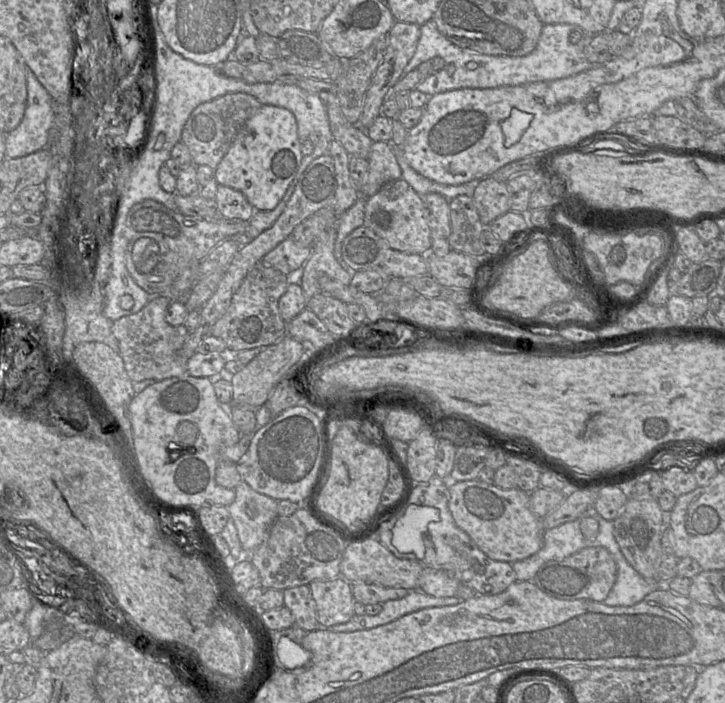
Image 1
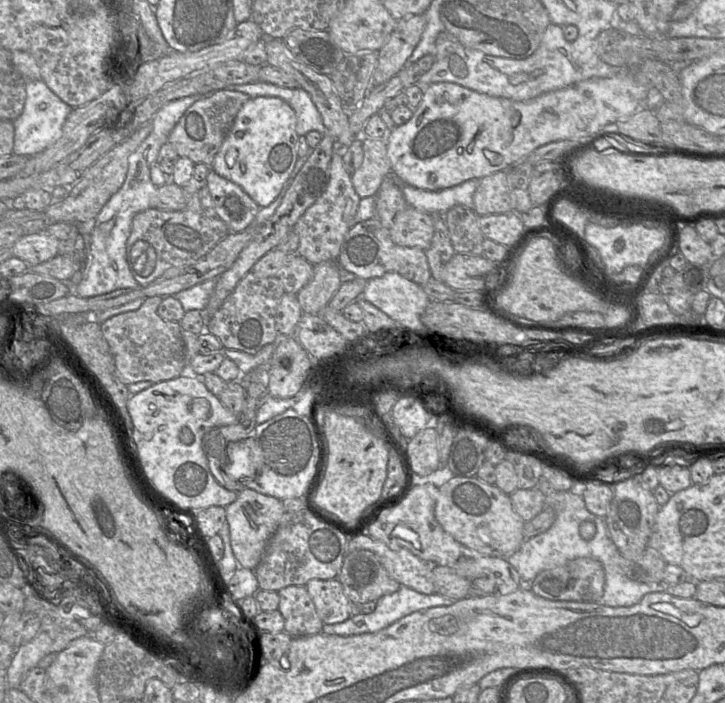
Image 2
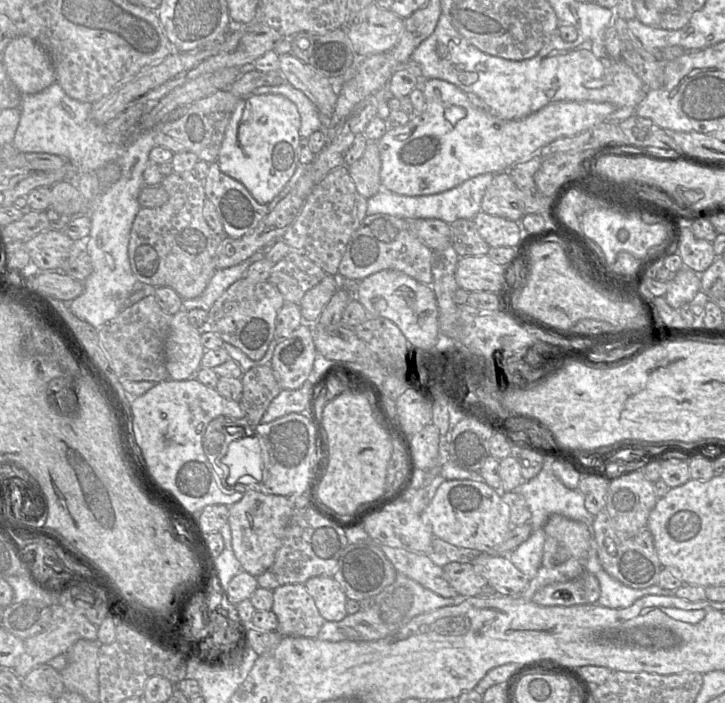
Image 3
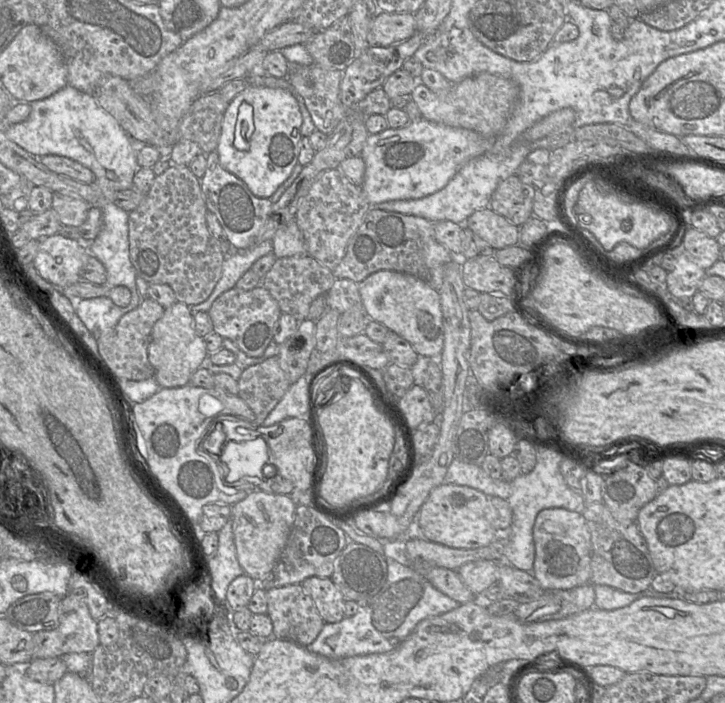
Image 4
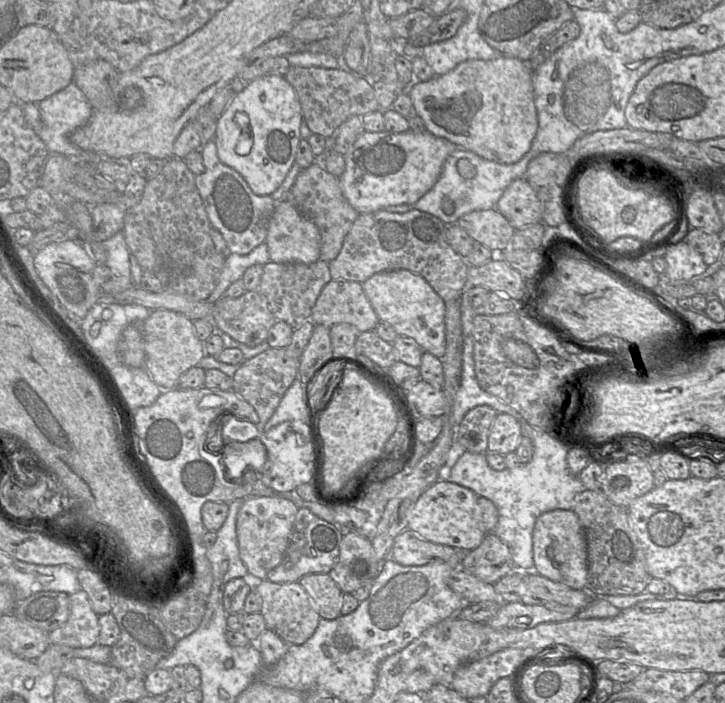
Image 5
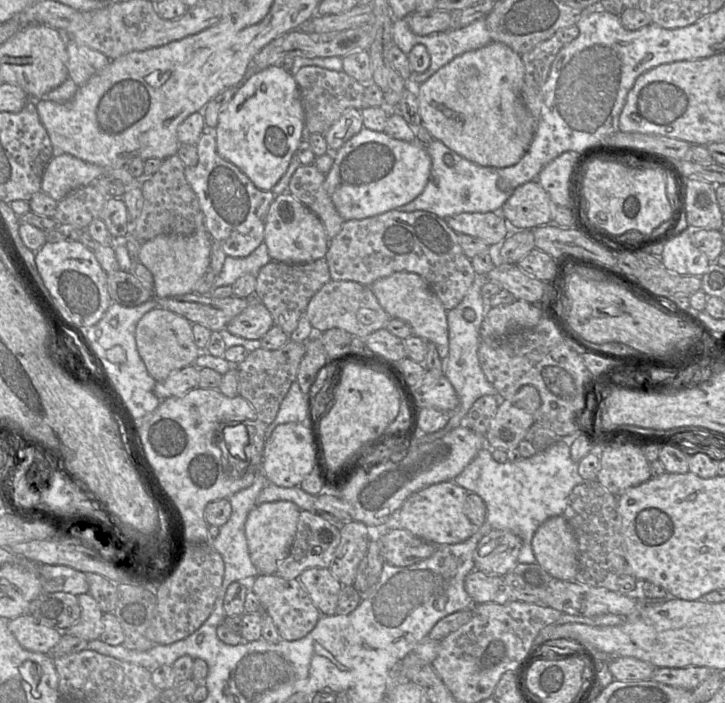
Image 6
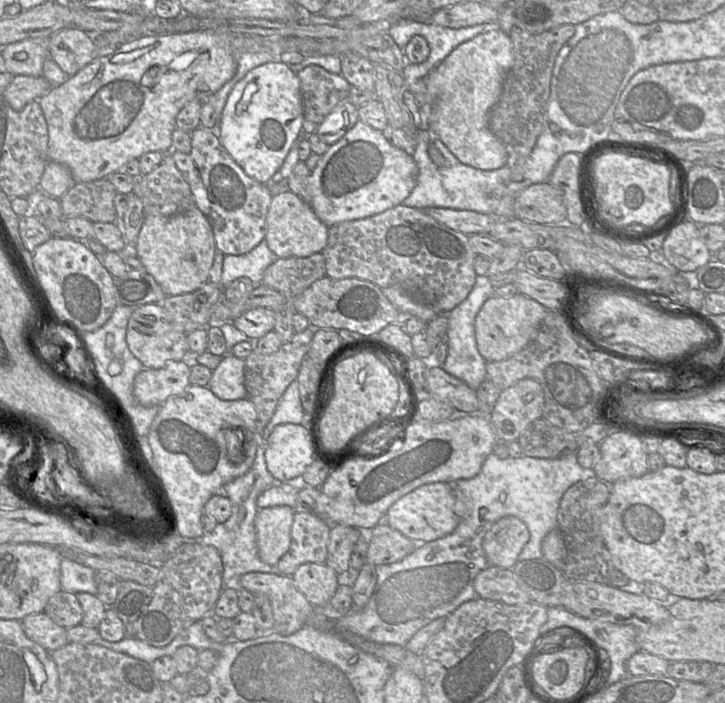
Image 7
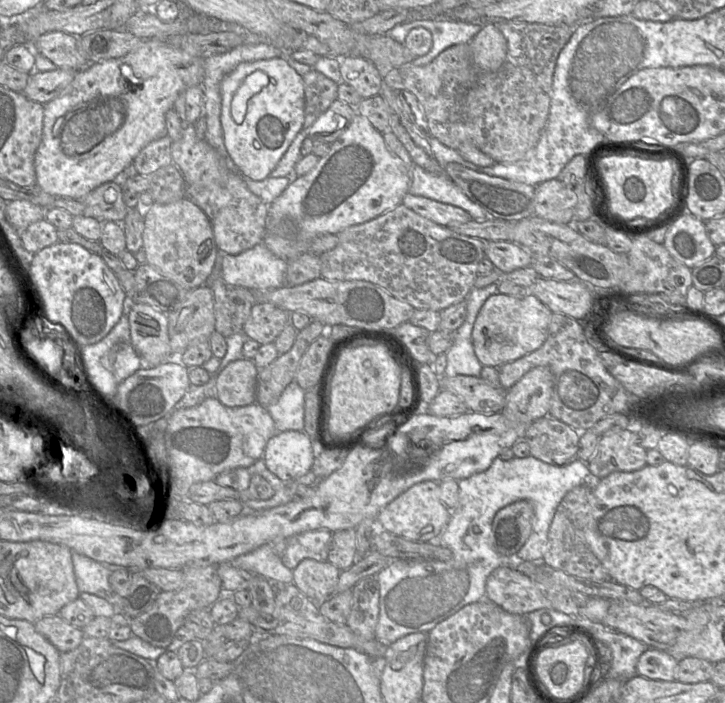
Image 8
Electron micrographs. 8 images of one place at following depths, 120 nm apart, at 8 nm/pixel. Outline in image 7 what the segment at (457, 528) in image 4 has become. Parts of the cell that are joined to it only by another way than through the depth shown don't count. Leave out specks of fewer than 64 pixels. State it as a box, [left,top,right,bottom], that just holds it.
[385,482,460,543]

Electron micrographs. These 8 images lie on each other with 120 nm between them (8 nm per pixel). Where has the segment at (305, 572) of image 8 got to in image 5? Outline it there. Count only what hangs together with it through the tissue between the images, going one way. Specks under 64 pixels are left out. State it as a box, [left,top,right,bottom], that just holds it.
[298,573,344,619]

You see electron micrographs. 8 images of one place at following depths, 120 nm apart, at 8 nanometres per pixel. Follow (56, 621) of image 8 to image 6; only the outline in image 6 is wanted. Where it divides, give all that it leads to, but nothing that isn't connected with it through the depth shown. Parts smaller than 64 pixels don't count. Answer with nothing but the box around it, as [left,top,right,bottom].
[7,614,62,654]

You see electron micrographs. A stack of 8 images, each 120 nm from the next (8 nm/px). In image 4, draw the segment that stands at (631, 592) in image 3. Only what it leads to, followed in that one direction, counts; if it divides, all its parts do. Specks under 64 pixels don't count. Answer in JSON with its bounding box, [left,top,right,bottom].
[593,585,680,610]

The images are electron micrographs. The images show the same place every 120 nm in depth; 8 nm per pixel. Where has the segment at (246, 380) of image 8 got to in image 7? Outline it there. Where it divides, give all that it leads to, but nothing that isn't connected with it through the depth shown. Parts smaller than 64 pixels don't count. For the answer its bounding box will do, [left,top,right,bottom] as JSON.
[208,353,246,400]

